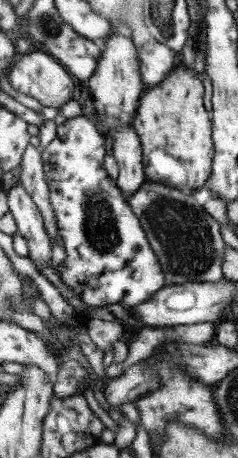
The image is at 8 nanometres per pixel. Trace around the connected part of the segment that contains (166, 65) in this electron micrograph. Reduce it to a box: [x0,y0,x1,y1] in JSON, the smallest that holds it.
[139,38,180,87]

